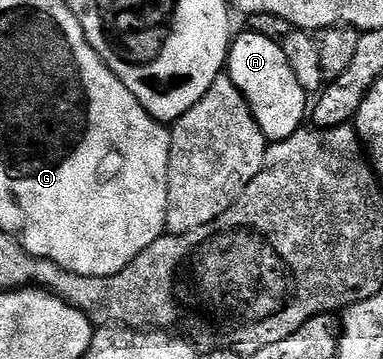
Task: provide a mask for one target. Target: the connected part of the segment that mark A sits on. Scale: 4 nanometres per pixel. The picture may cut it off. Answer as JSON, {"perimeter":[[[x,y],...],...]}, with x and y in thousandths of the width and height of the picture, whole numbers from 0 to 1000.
{"perimeter":[[[634,89],[603,109],[590,175],[590,214],[608,228],[648,281],[674,357],[684,357],[702,398],[734,396],[796,348],[799,320],[809,306],[809,273],[796,262],[778,212],[747,167],[739,125],[695,100]]]}

